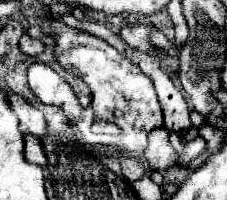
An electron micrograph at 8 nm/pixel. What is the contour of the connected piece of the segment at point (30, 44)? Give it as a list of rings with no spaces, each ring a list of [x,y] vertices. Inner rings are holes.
[[[25,32],[19,41],[19,47],[21,51],[27,56],[35,56],[40,54],[45,46],[42,41],[38,39],[32,39],[27,32]]]

